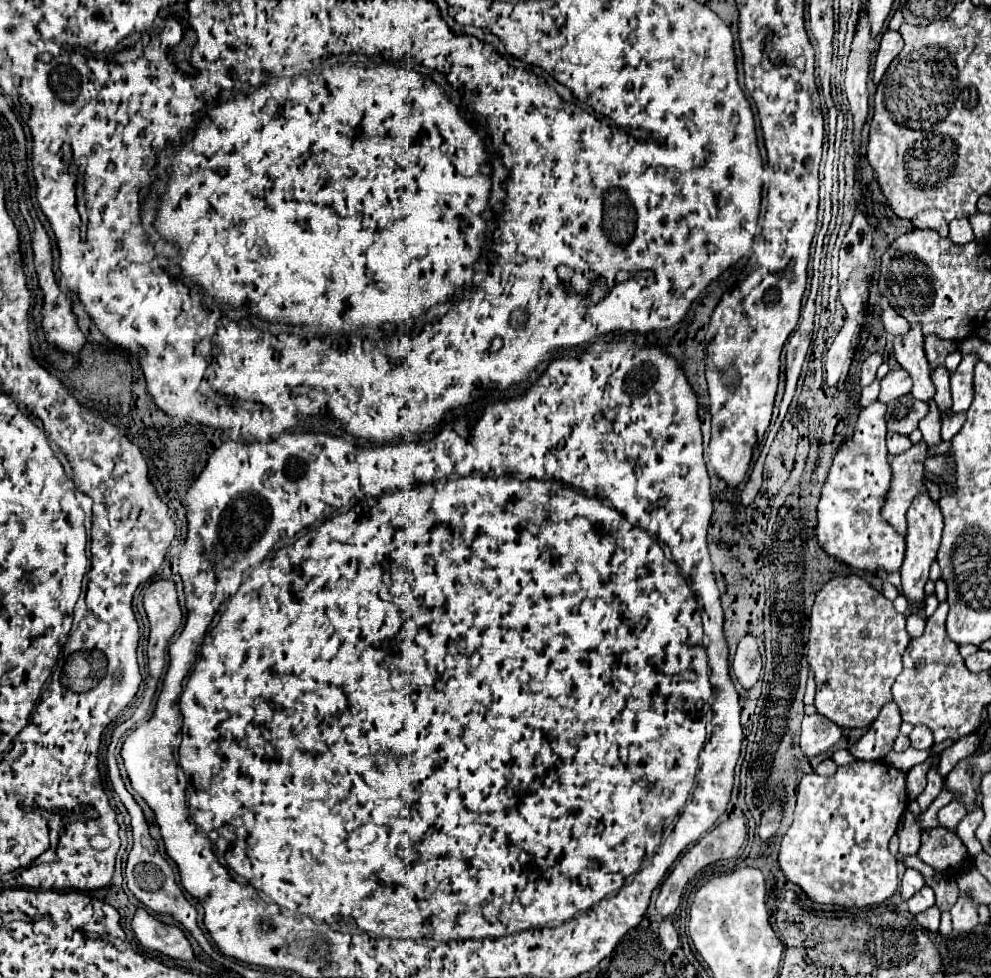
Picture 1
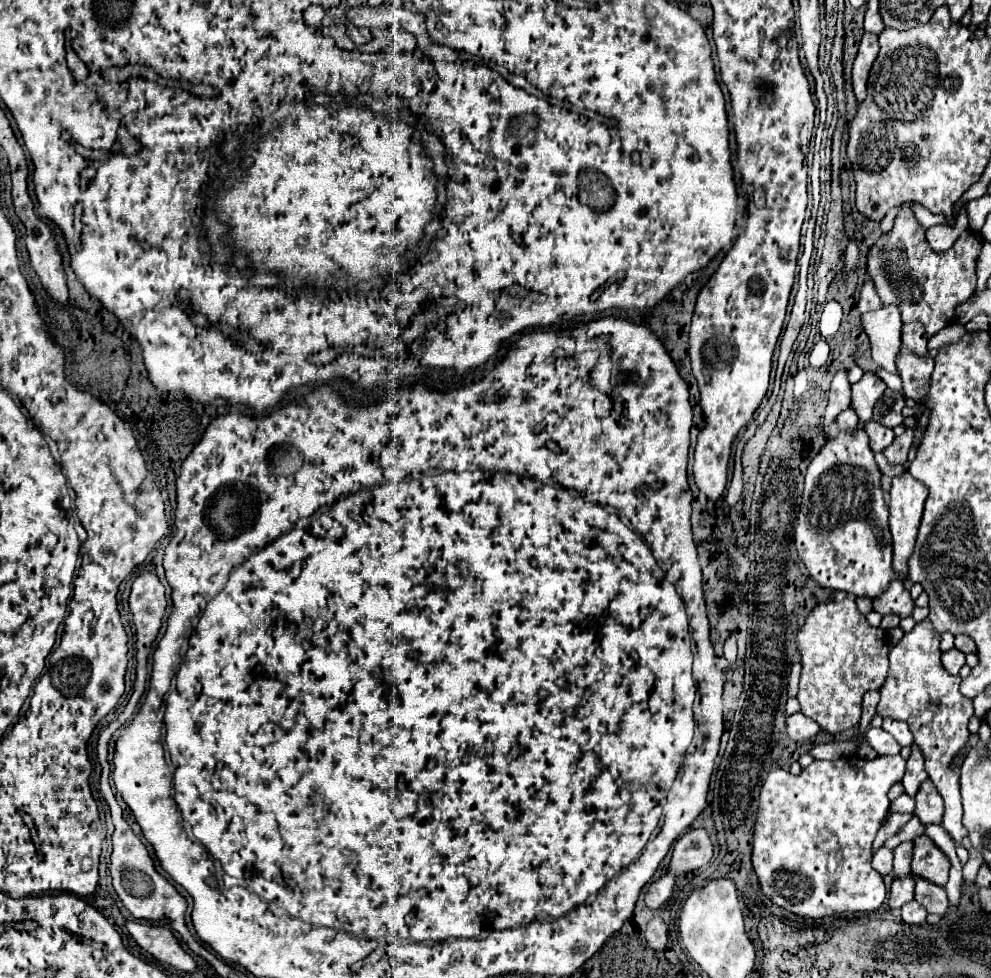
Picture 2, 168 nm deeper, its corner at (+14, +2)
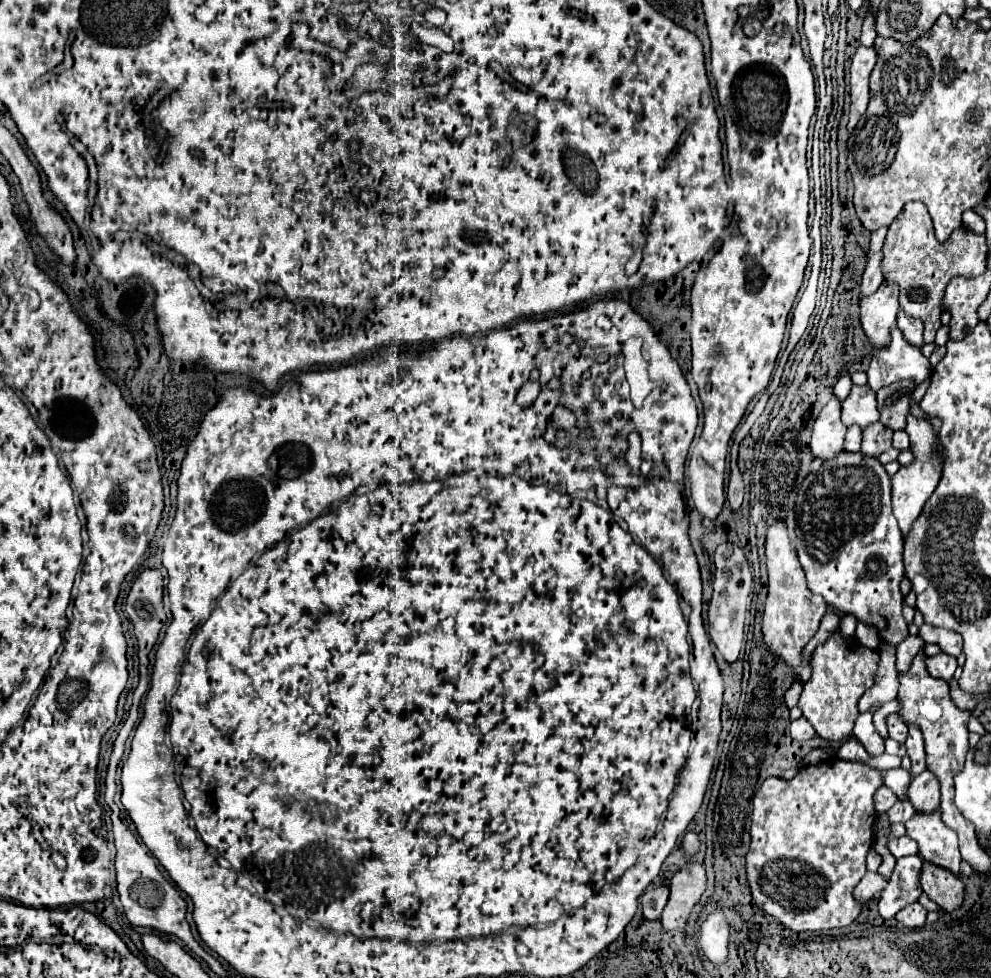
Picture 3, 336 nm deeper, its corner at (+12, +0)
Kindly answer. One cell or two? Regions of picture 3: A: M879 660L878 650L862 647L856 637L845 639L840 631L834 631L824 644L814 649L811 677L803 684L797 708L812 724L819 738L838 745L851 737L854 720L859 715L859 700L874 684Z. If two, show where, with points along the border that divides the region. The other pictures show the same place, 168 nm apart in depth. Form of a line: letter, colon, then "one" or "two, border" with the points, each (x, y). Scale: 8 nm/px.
A: one

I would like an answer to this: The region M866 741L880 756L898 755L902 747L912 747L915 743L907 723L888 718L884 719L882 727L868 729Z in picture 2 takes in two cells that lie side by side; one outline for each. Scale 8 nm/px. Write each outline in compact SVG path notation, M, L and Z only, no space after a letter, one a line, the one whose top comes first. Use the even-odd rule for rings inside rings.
M886 718L883 721L881 728L884 728L886 732L889 732L889 734L893 736L897 743L902 747L912 747L912 744L915 743L915 741L913 741L913 735L910 727L908 727L908 724L903 721Z
M870 727L866 741L880 756L898 755L902 748L896 739L881 727Z

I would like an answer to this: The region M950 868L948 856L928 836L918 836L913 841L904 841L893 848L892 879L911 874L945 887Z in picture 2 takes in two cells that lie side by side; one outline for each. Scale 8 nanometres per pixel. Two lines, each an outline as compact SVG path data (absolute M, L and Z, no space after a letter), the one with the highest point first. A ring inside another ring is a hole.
M925 835L914 838L911 875L945 887L950 868L950 859L938 849L936 844L933 844L933 840Z
M904 841L893 848L892 879L906 877L911 873L913 859L913 841Z

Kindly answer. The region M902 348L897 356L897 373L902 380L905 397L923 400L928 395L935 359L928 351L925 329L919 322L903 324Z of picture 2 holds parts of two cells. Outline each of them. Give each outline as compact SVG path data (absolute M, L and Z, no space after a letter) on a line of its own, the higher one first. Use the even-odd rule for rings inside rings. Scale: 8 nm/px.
M919 322L903 324L902 328L902 347L916 354L916 356L927 356L928 340L925 329Z
M902 347L896 364L905 397L916 401L923 400L928 395L929 380L935 367L935 359L932 359L930 355L916 356Z

